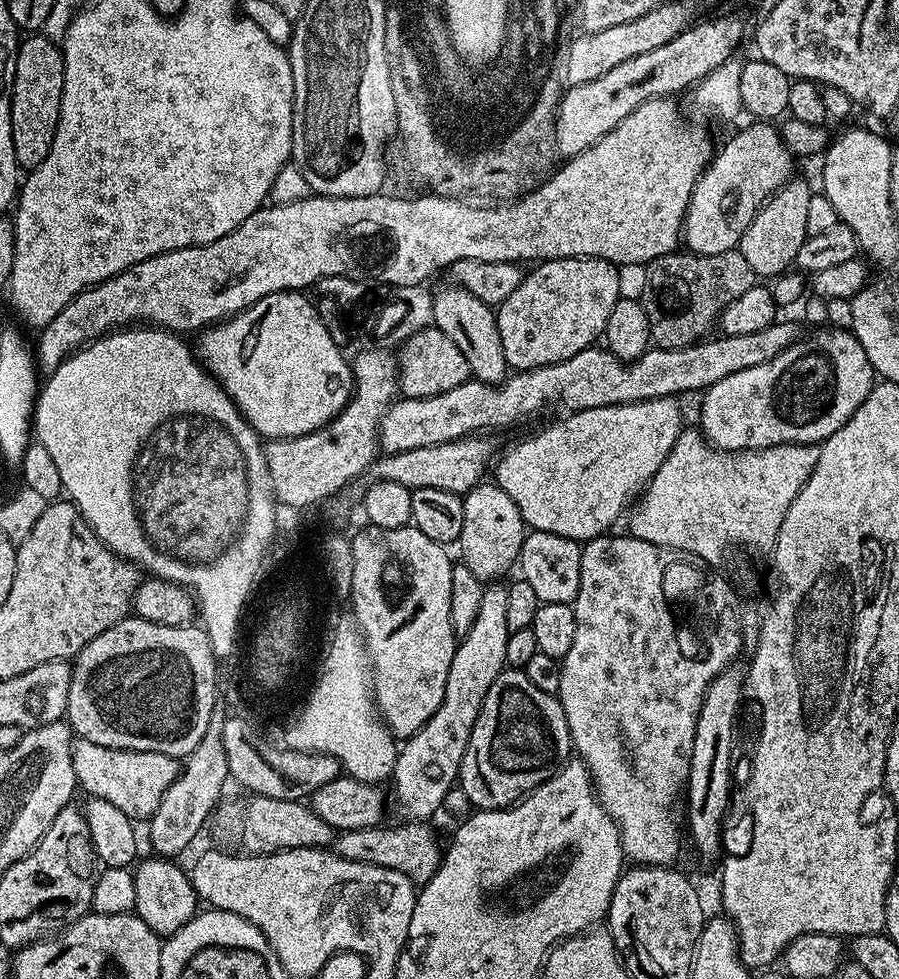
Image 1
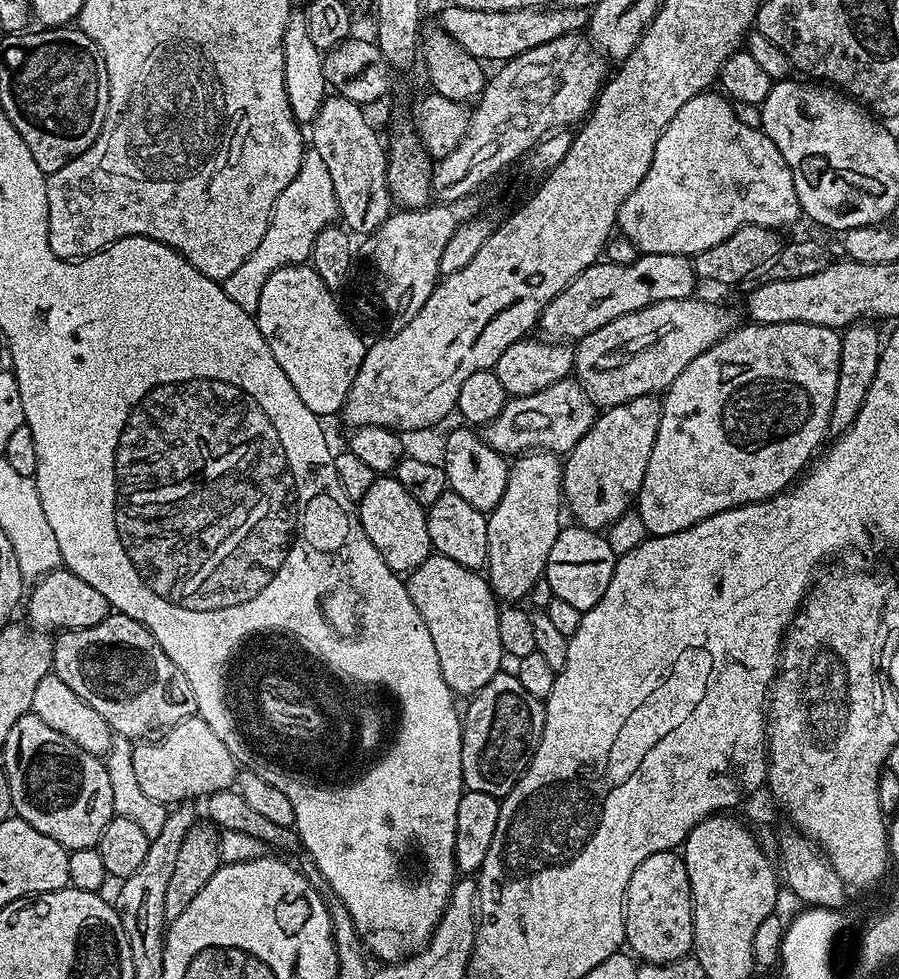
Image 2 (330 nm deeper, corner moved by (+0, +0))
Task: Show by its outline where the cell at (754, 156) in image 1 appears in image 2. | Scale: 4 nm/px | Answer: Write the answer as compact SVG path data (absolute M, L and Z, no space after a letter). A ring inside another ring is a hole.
M640 254L632 265L616 265L609 262L597 262L566 290L558 293L544 307L540 315L539 331L552 342L578 342L586 338L594 330L614 322L614 318L622 318L634 310L642 310L654 302L670 302L686 300L698 287L696 271L692 269L689 257L678 254Z

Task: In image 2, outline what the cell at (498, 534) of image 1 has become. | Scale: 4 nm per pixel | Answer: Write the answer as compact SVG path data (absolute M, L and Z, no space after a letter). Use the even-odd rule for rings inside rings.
M459 426L444 440L444 460L442 467L448 487L451 492L458 494L465 502L470 502L474 510L490 513L498 502L502 502L502 494L506 494L508 481L509 461L499 452L485 442L479 431L468 426Z

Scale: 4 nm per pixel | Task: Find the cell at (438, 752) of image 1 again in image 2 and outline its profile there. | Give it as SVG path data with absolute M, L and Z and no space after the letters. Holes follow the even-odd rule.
M526 452L511 461L506 482L506 494L502 494L502 502L487 513L488 518L488 562L486 579L492 585L492 591L504 602L520 602L527 597L534 582L541 580L546 566L546 558L550 558L550 550L554 546L554 538L558 538L562 521L562 460L551 452Z

